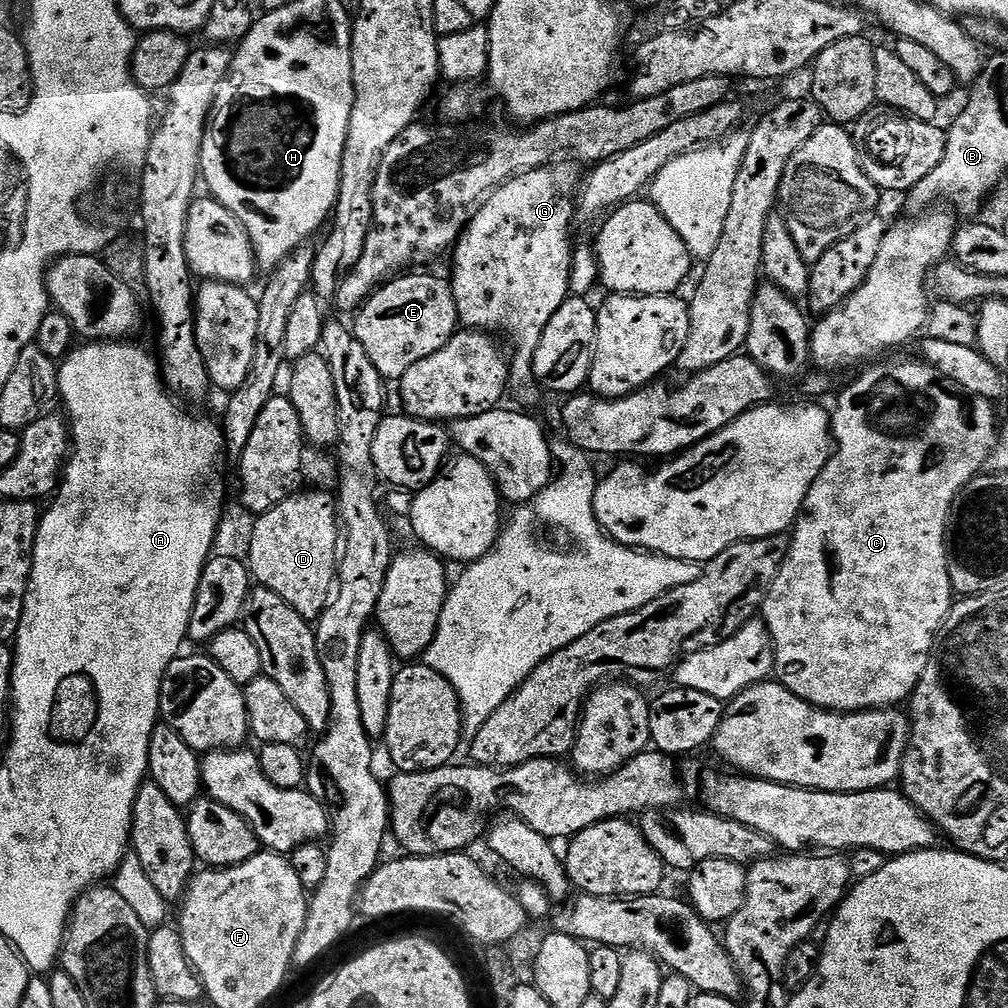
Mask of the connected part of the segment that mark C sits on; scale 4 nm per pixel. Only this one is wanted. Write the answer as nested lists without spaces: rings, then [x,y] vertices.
[[[915,359],[888,360],[885,364],[873,363],[870,366],[873,368],[862,373],[841,394],[840,401],[836,404],[837,412],[833,411],[830,416],[832,439],[836,443],[834,451],[806,498],[802,515],[797,519],[791,533],[786,558],[770,586],[768,597],[764,599],[762,619],[770,630],[772,645],[776,651],[775,679],[786,685],[798,698],[810,702],[816,708],[827,708],[830,712],[866,712],[900,706],[903,705],[900,704],[903,700],[905,703],[916,691],[922,678],[922,670],[926,670],[926,662],[936,641],[936,634],[944,625],[944,619],[954,603],[948,573],[948,551],[944,541],[948,533],[948,515],[956,495],[975,476],[981,475],[983,468],[980,467],[988,464],[988,454],[998,443],[993,401],[965,398],[924,359]]]

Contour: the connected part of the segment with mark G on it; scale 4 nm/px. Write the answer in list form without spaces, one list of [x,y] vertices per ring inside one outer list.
[[[561,162],[553,164],[550,168],[530,170],[506,182],[473,212],[451,253],[453,256],[450,283],[459,323],[468,330],[489,334],[501,332],[508,339],[510,384],[524,396],[530,395],[538,388],[532,367],[544,328],[570,296],[568,287],[574,251],[572,219],[575,221],[578,216],[576,197],[582,183],[582,172],[579,170],[581,171],[575,163]]]

